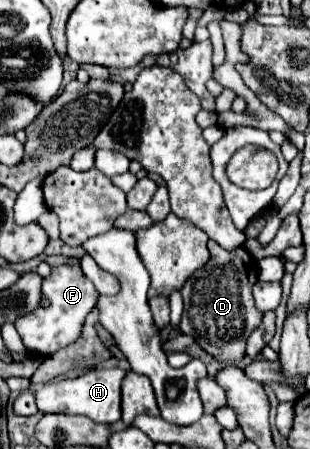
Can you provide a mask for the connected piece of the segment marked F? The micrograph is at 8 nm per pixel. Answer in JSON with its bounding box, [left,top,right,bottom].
[16,265,98,353]

